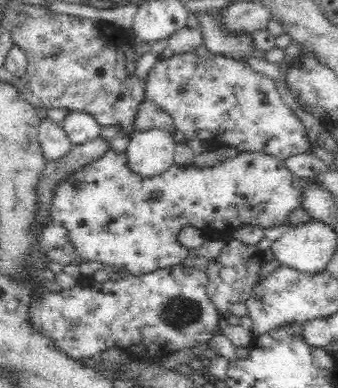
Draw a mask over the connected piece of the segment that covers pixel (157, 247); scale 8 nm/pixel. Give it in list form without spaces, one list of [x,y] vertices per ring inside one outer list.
[[[109,149],[101,155],[101,157],[90,161],[81,169],[77,169],[77,171],[67,175],[63,181],[59,181],[57,185],[55,185],[55,189],[53,189],[53,201],[51,201],[49,213],[51,214],[52,222],[57,222],[67,229],[68,241],[75,246],[78,259],[80,261],[100,261],[102,264],[115,266],[118,270],[125,270],[127,273],[131,273],[132,275],[142,275],[145,273],[153,273],[153,271],[159,268],[163,269],[183,264],[185,261],[190,259],[188,255],[189,249],[183,247],[177,239],[178,231],[183,226],[193,226],[200,230],[210,226],[213,229],[218,229],[218,231],[220,230],[230,234],[231,231],[241,227],[242,225],[254,225],[268,228],[277,227],[278,225],[287,223],[289,214],[294,209],[301,206],[303,185],[305,185],[306,180],[306,178],[293,175],[287,169],[287,166],[284,164],[284,160],[267,155],[263,152],[253,151],[239,152],[233,158],[220,158],[220,160],[211,167],[197,167],[194,164],[179,166],[174,163],[161,175],[155,177],[143,177],[141,175],[137,175],[137,173],[133,173],[133,170],[128,166],[128,157],[126,156],[126,152],[120,153]]]

